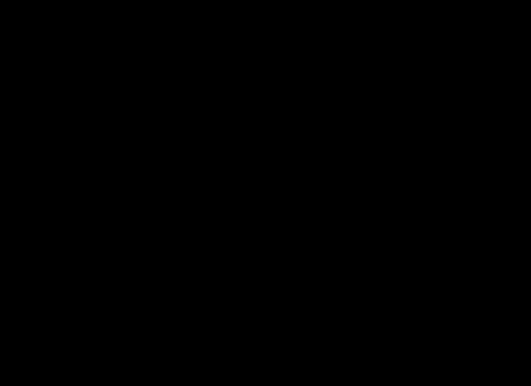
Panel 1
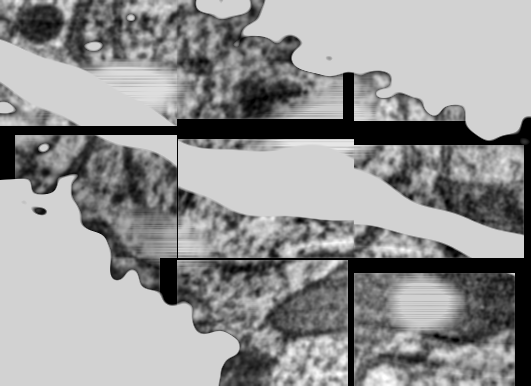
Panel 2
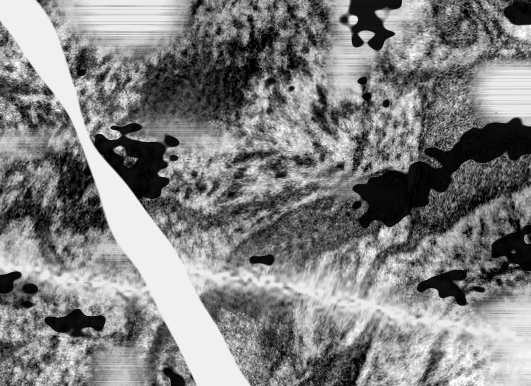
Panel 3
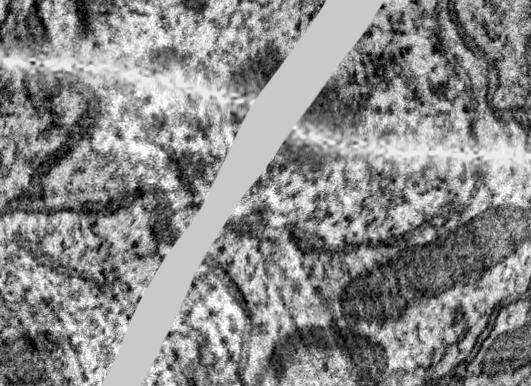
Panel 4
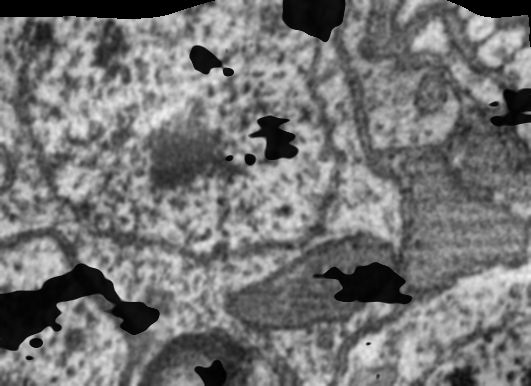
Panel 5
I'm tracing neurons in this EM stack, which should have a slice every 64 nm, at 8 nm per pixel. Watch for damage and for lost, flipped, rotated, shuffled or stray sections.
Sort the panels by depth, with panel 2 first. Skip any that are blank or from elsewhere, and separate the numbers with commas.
2, 5, 3, 4

